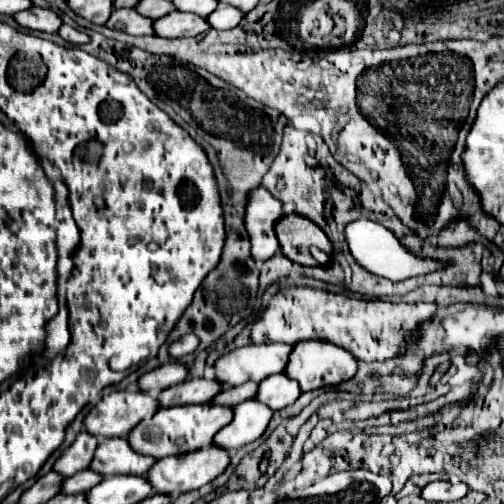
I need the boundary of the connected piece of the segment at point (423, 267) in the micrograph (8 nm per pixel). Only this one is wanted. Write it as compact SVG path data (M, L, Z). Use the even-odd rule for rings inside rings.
M353 220L345 226L343 234L345 234L345 240L347 240L349 252L359 266L363 266L367 272L371 272L375 276L383 276L383 278L393 280L393 282L407 280L407 278L413 278L413 276L425 276L425 274L431 274L431 272L439 272L447 266L441 260L421 258L421 256L413 254L389 228L385 228L383 224L377 224L373 220Z

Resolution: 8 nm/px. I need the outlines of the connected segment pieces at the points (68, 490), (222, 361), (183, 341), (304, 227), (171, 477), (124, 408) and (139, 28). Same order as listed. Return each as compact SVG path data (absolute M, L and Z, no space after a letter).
M83 470L83 472L77 472L75 476L67 476L67 478L63 478L61 494L83 494L89 488L93 488L95 484L99 484L101 478L103 476L99 476L93 470Z
M247 344L235 348L215 362L215 378L223 388L239 386L247 380L265 380L269 374L283 372L289 352L289 344Z
M185 334L183 338L179 338L177 342L173 342L173 344L169 346L169 354L171 354L171 358L177 360L177 358L181 358L181 356L191 354L197 346L199 346L199 338L193 336L193 334Z
M295 212L285 214L283 218L277 220L275 234L277 234L283 254L289 260L299 262L303 266L313 266L313 256L309 252L311 246L317 246L323 252L331 254L331 244L327 240L325 232L317 224L313 224L311 220L307 220L305 216L299 216Z
M211 446L211 448L201 448L199 452L187 452L183 456L167 456L163 460L157 460L153 468L147 470L147 478L151 480L151 488L155 488L157 494L165 494L169 498L179 496L189 490L197 490L211 480L215 480L229 464L229 454L223 448Z
M117 390L101 398L83 418L83 428L91 436L121 438L141 420L151 418L159 404L141 390Z
M119 8L119 10L111 12L111 16L107 20L107 28L119 30L119 32L125 32L131 36L145 36L145 34L153 36L153 20L139 16L131 8Z

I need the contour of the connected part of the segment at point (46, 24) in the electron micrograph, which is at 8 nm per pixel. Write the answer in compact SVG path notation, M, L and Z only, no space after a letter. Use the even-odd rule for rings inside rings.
M31 6L19 14L13 14L13 20L23 28L37 30L37 32L57 32L61 26L61 20L57 18L55 12L47 8L37 8L37 6Z

